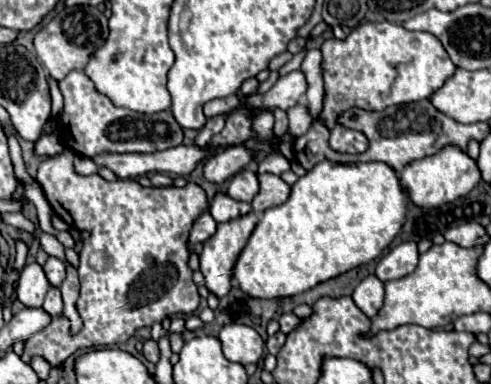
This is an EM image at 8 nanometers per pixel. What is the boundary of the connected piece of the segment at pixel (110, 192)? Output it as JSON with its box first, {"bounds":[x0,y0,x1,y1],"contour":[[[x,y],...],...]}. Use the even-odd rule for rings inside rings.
{"bounds":[20,147,210,365],"contour":[[[68,147],[62,153],[44,159],[38,167],[36,179],[52,211],[70,227],[88,233],[80,251],[80,297],[76,301],[84,327],[80,333],[70,335],[66,317],[52,319],[46,329],[34,333],[26,341],[24,353],[20,355],[26,363],[32,355],[42,355],[50,361],[50,365],[60,365],[76,349],[100,349],[124,343],[142,327],[150,327],[172,315],[192,315],[198,309],[200,295],[196,283],[192,281],[192,269],[188,267],[188,235],[192,223],[210,207],[208,197],[200,185],[188,181],[184,187],[142,187],[134,179],[118,179],[110,183],[96,173],[82,177],[72,167],[72,151],[68,151]]]}

